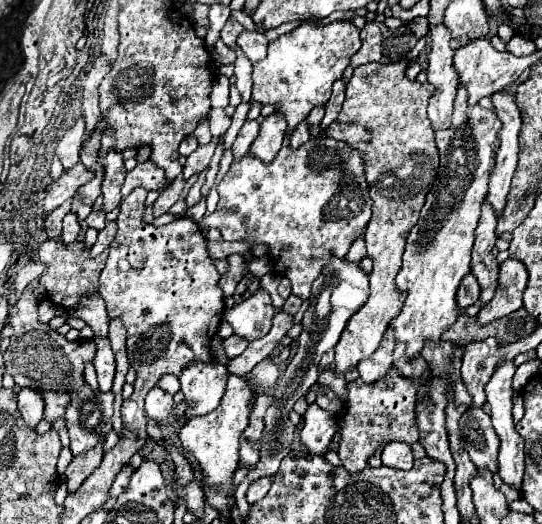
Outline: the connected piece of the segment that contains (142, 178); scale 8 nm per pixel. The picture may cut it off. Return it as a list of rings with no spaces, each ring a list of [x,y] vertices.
[[[152,160],[144,162],[144,164],[136,164],[134,170],[130,170],[126,174],[126,182],[122,186],[122,196],[128,196],[132,190],[136,188],[144,188],[144,190],[162,190],[168,184],[164,170],[160,166],[156,166]]]

